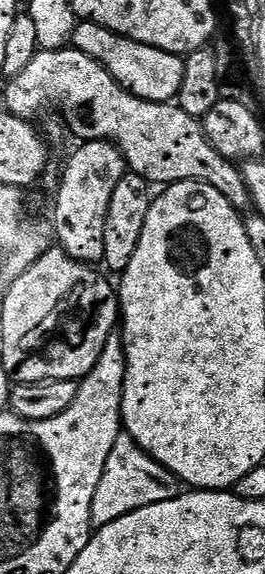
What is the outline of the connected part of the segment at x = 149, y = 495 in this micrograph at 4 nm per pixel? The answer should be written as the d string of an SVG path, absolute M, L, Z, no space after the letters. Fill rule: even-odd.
M120 432L117 443L113 443L113 451L109 451L109 459L105 462L105 475L101 475L101 483L97 483L97 495L93 495L91 524L96 530L102 531L107 525L116 524L122 517L132 515L141 507L171 501L180 492L179 478L151 458L128 433Z

